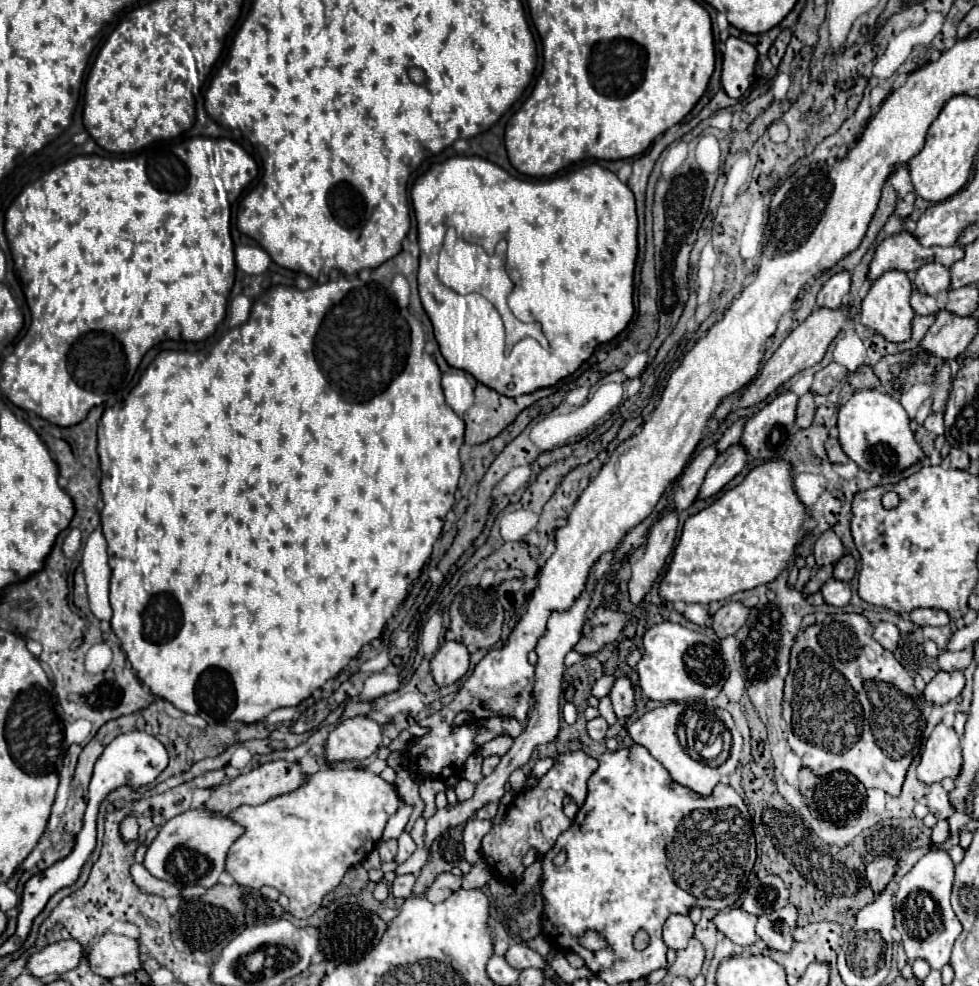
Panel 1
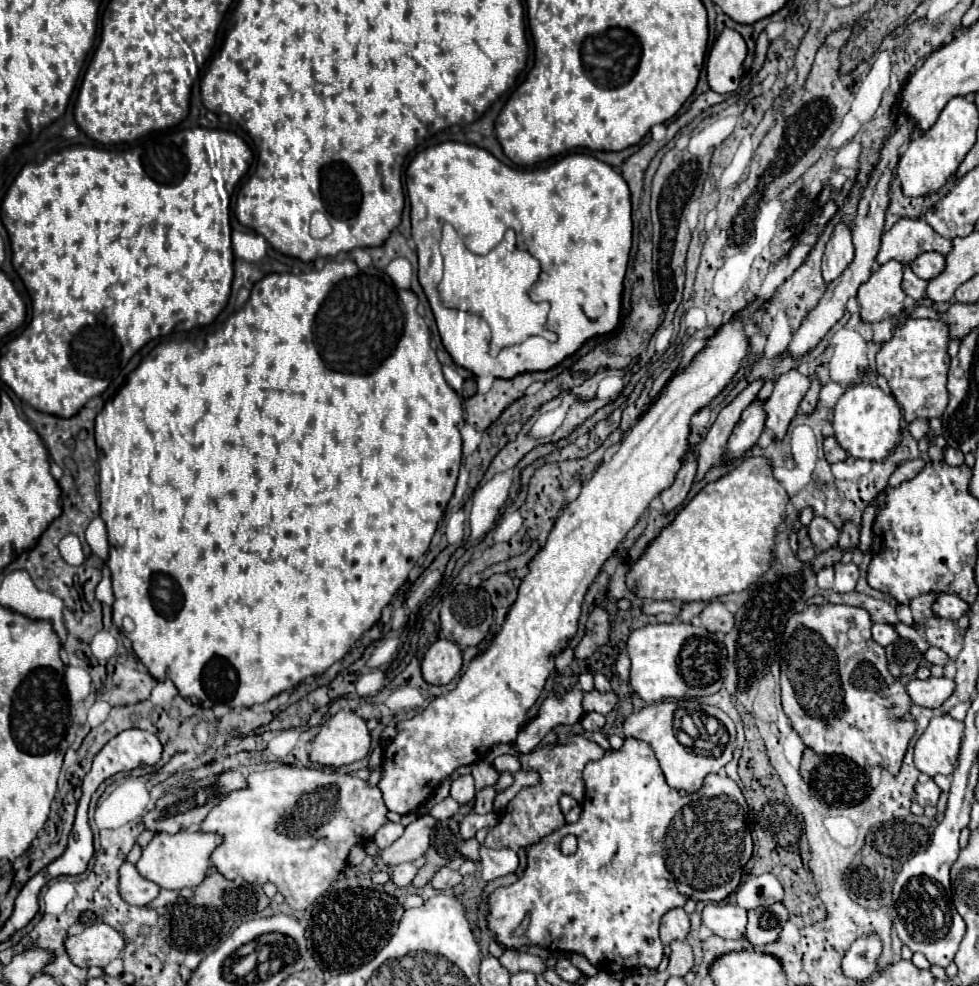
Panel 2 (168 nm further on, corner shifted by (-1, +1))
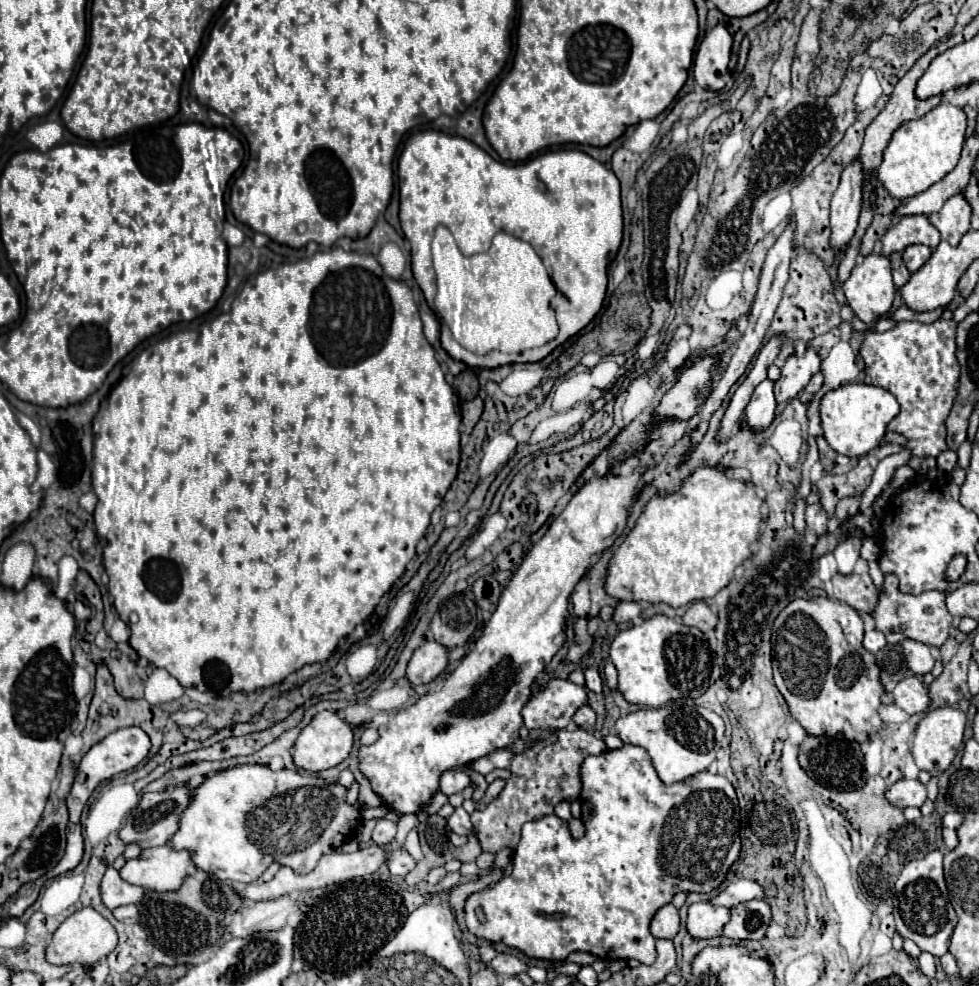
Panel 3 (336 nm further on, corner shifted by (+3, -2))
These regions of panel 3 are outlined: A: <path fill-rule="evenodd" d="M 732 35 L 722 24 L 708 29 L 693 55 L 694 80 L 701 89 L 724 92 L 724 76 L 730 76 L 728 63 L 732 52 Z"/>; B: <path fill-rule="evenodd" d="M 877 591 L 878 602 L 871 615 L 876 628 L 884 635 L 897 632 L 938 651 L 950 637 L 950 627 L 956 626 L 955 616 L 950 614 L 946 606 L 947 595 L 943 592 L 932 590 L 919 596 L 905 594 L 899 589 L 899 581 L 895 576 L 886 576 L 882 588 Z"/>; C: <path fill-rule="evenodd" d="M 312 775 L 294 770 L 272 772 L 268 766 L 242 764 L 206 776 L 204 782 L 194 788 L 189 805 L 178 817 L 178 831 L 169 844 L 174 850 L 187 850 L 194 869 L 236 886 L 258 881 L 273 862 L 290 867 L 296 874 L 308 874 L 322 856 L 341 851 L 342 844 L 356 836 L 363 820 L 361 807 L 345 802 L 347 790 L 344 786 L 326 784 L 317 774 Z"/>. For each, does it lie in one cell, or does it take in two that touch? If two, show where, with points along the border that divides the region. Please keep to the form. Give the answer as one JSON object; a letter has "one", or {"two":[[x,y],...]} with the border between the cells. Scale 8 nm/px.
{"A":"one","B":"one","C":"one"}

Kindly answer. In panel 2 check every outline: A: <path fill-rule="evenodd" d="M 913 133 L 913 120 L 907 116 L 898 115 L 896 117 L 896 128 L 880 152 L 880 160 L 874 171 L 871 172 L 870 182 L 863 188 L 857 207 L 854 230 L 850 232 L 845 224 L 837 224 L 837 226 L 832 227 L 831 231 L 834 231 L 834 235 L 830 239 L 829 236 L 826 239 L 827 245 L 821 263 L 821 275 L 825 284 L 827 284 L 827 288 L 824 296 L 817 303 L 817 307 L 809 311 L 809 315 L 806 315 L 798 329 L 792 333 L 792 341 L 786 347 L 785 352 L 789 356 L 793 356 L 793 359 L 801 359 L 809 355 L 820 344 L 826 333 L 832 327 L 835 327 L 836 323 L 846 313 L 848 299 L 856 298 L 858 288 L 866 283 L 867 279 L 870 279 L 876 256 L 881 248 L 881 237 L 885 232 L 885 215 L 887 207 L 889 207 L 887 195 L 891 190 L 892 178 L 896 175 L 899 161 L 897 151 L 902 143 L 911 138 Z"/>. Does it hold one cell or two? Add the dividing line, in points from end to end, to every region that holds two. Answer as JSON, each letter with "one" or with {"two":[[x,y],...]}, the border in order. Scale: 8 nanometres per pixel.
{"A":{"two":[[851,232],[854,256],[841,274],[827,284]]}}

